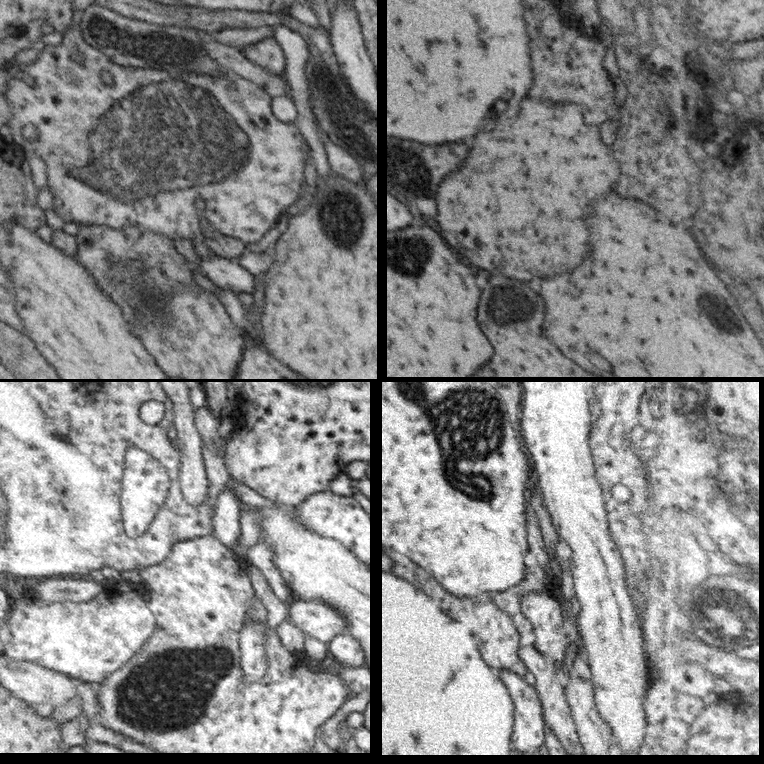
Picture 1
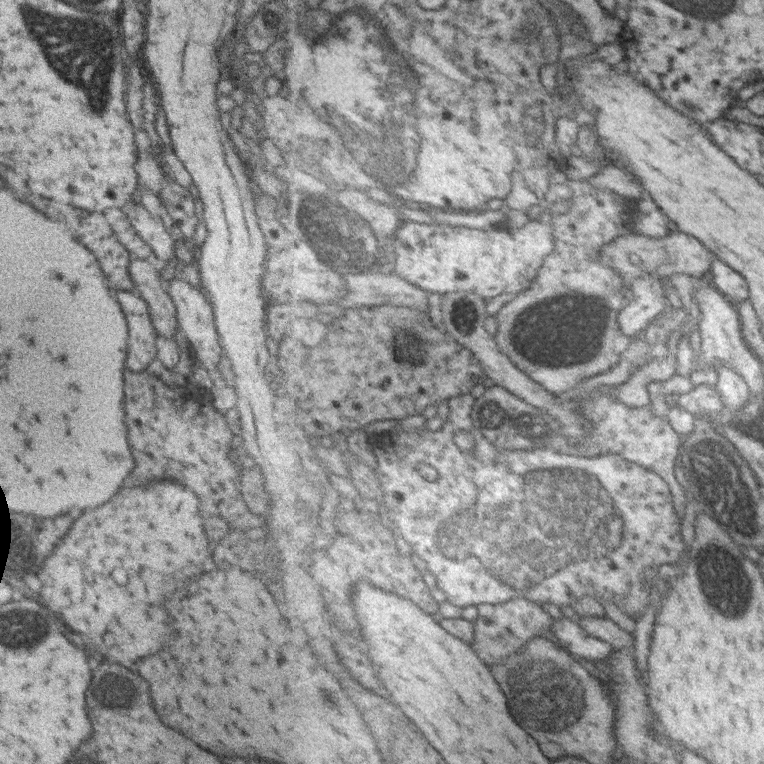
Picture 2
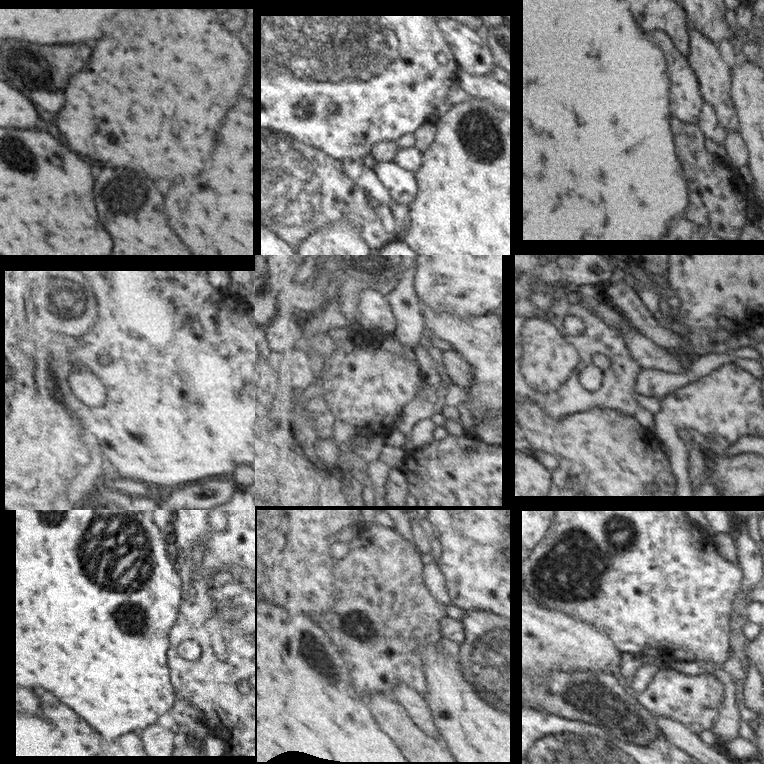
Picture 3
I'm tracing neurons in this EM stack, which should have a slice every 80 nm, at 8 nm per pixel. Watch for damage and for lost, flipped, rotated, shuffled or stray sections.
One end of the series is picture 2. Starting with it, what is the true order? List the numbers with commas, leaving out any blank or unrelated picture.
2, 1, 3

